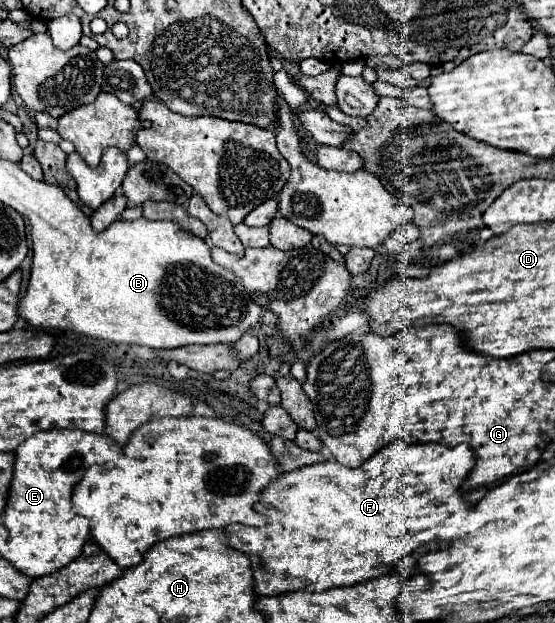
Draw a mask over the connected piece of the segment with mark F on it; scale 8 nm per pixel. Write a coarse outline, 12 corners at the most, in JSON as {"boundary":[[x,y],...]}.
{"boundary":[[394,441],[230,525],[258,595],[388,575],[468,511],[466,444]]}

